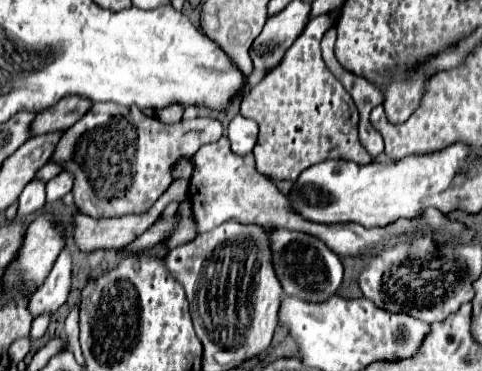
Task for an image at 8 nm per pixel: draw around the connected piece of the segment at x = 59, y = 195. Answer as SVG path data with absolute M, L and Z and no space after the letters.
M61 171L47 183L47 203L61 201L73 187L73 175L69 171Z

